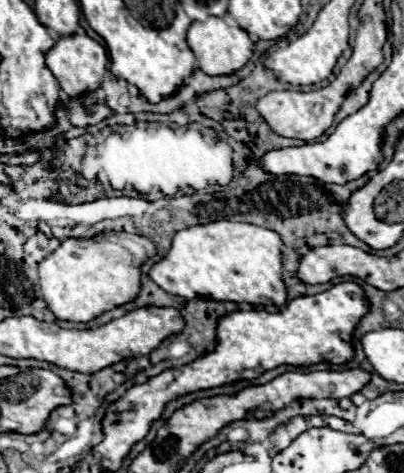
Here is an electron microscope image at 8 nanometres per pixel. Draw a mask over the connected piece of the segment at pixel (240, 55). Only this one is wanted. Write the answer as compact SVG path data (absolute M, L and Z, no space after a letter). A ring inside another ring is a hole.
M211 16L205 22L193 22L187 32L187 44L197 58L199 70L203 70L209 76L235 74L251 60L253 50L255 50L255 44L245 30L241 30L239 26L231 26L227 20L217 18L217 16Z

